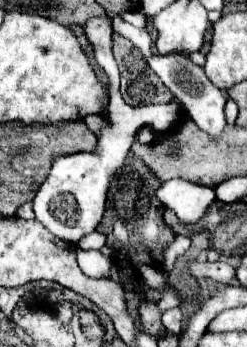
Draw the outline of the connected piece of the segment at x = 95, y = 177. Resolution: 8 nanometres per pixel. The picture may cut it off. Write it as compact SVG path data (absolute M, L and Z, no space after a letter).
M109 16L91 18L85 24L85 36L93 48L95 60L107 72L109 84L111 84L111 102L107 108L109 126L101 132L101 136L97 140L97 150L93 154L79 152L79 154L57 158L49 170L47 180L41 184L41 188L37 190L37 196L33 200L35 218L49 232L53 232L57 238L71 242L71 244L77 244L85 234L91 234L97 228L97 224L101 222L111 180L121 172L123 162L129 154L131 142L137 136L137 132L141 130L141 126L151 124L151 126L155 126L155 130L165 132L173 126L173 122L179 116L179 106L175 102L141 106L141 108L133 108L133 106L123 102L123 98L119 94L119 70L117 70L117 62L115 62L113 52L111 52L111 44L113 44L111 32L113 30L111 30L111 18Z

